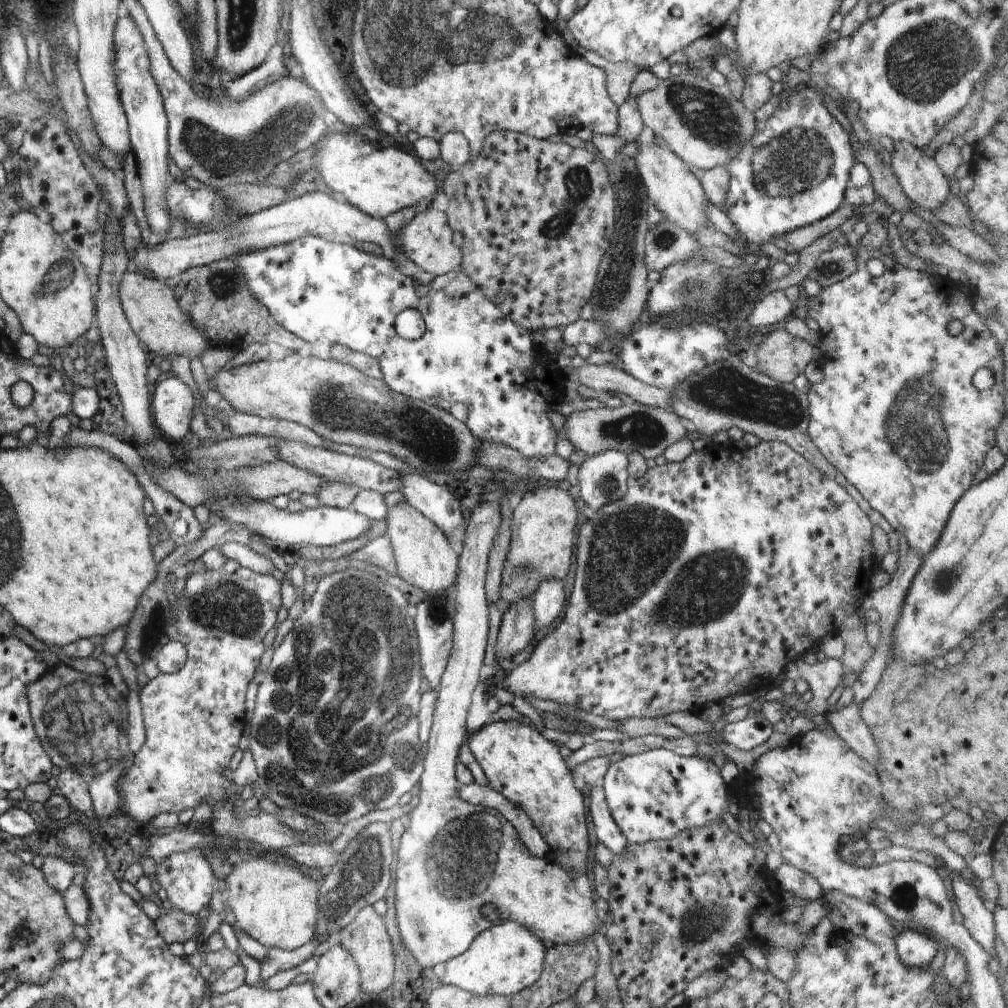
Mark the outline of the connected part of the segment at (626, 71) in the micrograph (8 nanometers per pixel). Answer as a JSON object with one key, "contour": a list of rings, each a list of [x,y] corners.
{"contour":[[[592,51],[584,54],[589,63],[593,63],[604,70],[609,97],[613,98],[613,101],[620,106],[628,98],[634,77],[643,68],[628,61],[611,63],[609,60],[602,58],[598,53],[593,53]]]}

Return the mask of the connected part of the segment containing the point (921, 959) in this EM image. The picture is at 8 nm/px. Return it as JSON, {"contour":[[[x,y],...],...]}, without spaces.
{"contour":[[[904,928],[895,938],[897,955],[911,967],[928,967],[938,952],[938,942],[927,934]]]}

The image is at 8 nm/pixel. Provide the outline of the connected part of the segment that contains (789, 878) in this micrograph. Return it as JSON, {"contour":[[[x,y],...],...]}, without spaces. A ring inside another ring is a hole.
{"contour":[[[786,862],[775,871],[775,878],[784,891],[801,900],[813,902],[823,897],[824,890],[814,876]]]}

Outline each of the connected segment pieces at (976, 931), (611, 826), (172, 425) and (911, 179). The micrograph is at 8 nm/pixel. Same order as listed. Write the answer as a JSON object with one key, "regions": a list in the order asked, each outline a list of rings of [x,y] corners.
{"regions":[[[[958,873],[950,874],[954,900],[958,910],[964,917],[963,925],[968,929],[970,936],[989,954],[991,962],[995,963],[994,940],[995,922],[993,914],[984,907],[982,898],[974,884]]],[[[602,784],[591,787],[586,791],[586,795],[590,801],[590,816],[592,816],[592,824],[598,840],[607,846],[613,855],[620,854],[626,848],[627,840],[612,818]]],[[[169,373],[151,387],[151,392],[151,416],[154,424],[172,440],[180,441],[189,437],[189,426],[196,404],[190,387],[178,376]]],[[[904,141],[893,142],[894,151],[891,153],[891,169],[900,181],[902,190],[905,195],[911,200],[913,204],[918,204],[926,210],[931,210],[933,214],[936,214],[942,208],[943,204],[950,196],[950,189],[955,185],[952,180],[948,180],[947,176],[942,172],[942,169],[937,165],[935,157],[925,153],[921,148],[914,146],[912,143]]]]}

